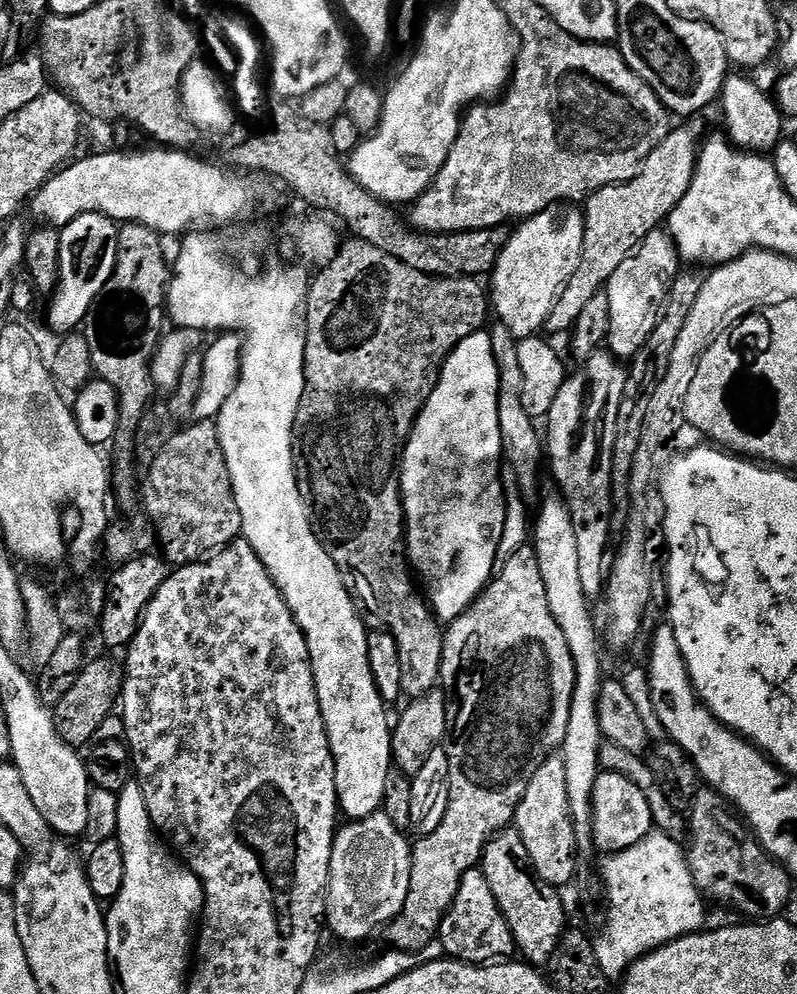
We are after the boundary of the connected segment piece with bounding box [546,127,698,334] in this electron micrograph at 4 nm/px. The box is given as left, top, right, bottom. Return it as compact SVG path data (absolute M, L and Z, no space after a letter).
M673 127L669 131L668 137L644 159L640 165L640 172L632 180L625 184L607 184L602 190L598 190L594 195L589 196L583 205L584 214L584 256L578 262L578 270L570 278L570 282L556 299L556 305L550 310L547 331L571 333L572 327L578 322L578 314L582 314L582 309L586 302L591 302L594 294L607 289L610 278L626 258L630 258L632 253L640 247L640 243L650 234L650 230L661 227L667 221L670 213L686 198L686 190L690 190L692 176L696 172L696 162L698 159L698 140L692 132L687 132L684 128Z

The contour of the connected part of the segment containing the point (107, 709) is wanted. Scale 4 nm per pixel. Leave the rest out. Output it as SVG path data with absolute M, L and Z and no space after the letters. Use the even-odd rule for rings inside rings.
M89 659L76 676L74 686L62 694L62 698L54 706L56 718L56 729L62 738L71 748L80 750L94 738L98 726L113 715L115 706L122 696L124 686L124 669L112 660ZM85 743L85 744L84 744ZM84 744L84 745L83 745Z

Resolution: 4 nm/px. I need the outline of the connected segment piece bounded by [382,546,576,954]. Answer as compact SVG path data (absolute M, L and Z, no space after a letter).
M532 546L519 548L506 562L506 566L499 569L488 581L484 591L476 597L472 607L467 608L460 617L447 625L444 633L444 653L442 654L442 666L440 667L440 684L456 684L456 700L460 705L455 705L454 719L450 724L450 739L447 741L448 750L448 805L446 814L442 814L442 822L438 830L434 830L429 836L419 837L412 849L412 881L410 882L410 894L406 898L406 906L383 929L382 936L388 939L387 947L398 952L420 953L431 940L440 935L440 927L450 909L454 898L458 894L458 886L462 878L483 861L486 846L500 835L505 828L515 821L516 811L526 794L526 786L530 786L530 778L538 774L538 766L549 760L552 755L559 753L564 747L566 730L570 726L570 706L574 698L574 682L576 681L576 667L574 658L570 654L570 646L566 642L566 634L562 634L562 626L550 614L550 602L546 602L546 586L542 582L542 570L538 570L536 561L536 549Z

